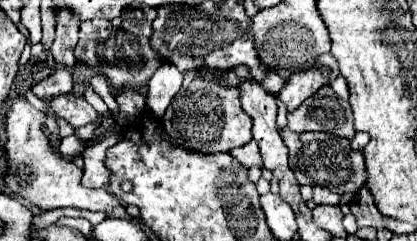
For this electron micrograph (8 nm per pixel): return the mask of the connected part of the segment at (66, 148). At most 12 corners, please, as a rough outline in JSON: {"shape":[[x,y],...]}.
{"shape":[[75,134],[61,139],[59,152],[74,156],[88,146]]}

